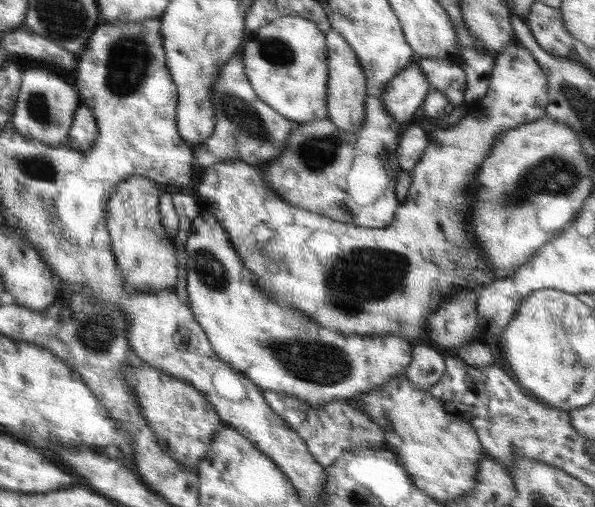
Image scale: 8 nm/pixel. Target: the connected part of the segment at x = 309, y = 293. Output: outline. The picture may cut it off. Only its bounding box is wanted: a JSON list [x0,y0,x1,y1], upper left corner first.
[196,41,549,343]

